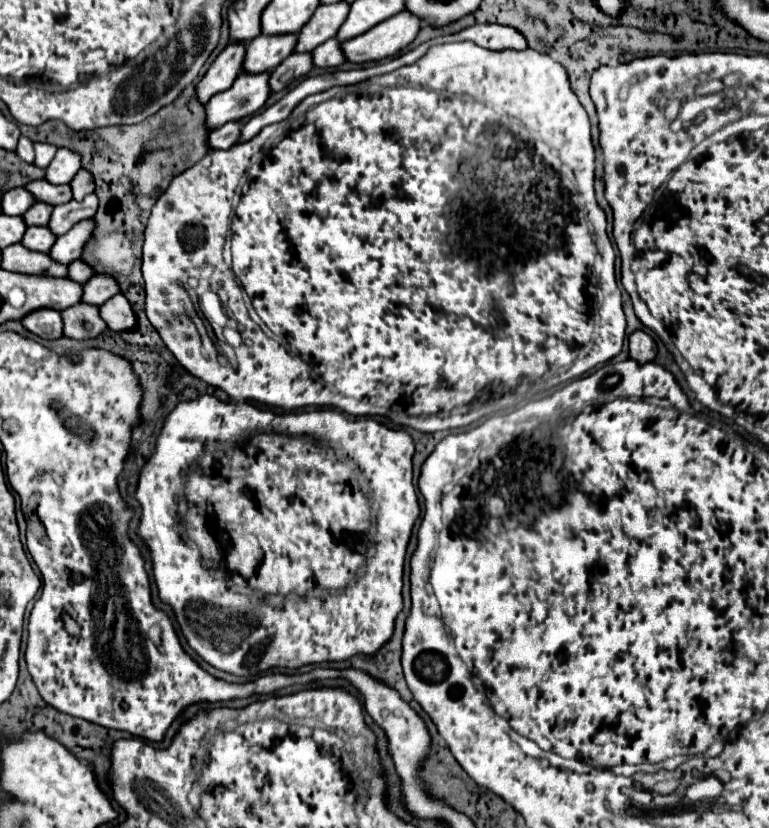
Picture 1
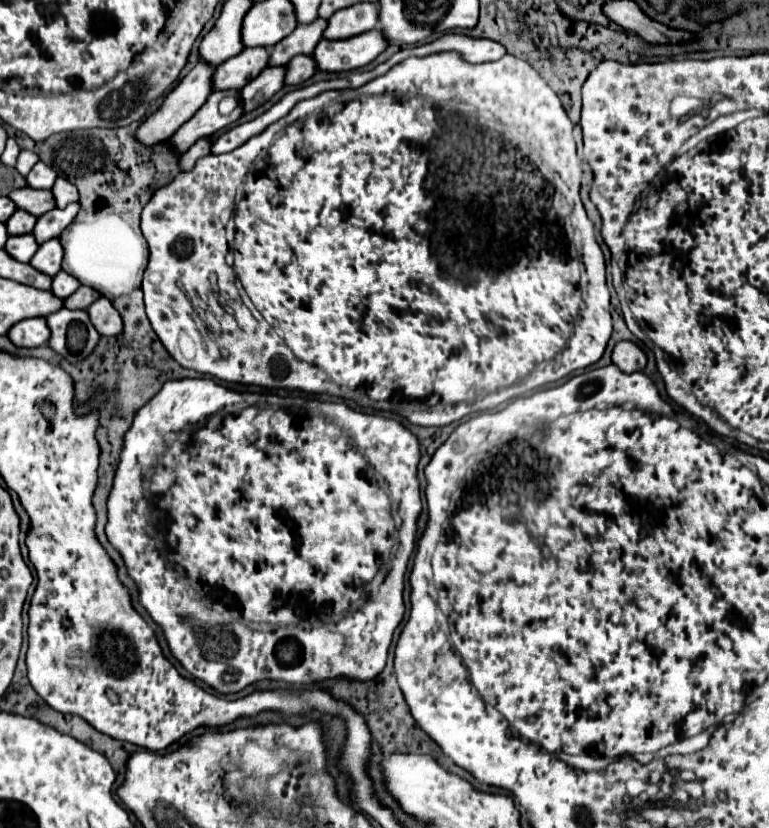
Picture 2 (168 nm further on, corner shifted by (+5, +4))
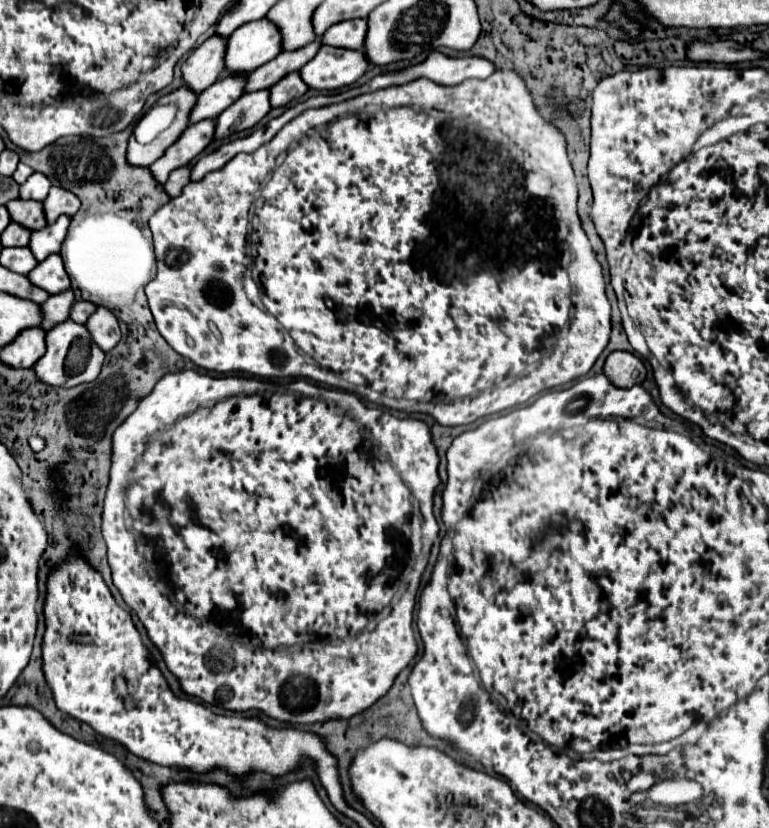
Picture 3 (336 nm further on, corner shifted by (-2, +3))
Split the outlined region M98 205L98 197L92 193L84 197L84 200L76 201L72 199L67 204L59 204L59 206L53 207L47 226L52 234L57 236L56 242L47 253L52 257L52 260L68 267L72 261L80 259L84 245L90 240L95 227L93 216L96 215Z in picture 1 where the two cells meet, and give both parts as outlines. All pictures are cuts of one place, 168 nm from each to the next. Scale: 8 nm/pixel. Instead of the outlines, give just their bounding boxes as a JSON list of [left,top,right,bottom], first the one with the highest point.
[[48,194,99,237],[47,219,94,267]]

